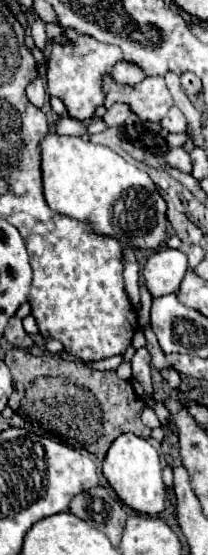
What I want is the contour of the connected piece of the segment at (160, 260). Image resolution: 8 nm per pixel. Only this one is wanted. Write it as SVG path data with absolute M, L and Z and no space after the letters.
M166 247L148 257L142 275L152 297L162 297L178 291L186 271L188 271L186 255L178 249Z

